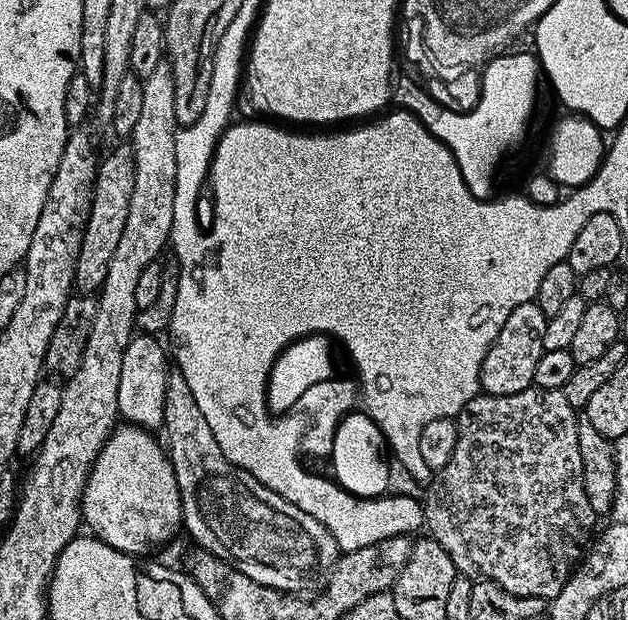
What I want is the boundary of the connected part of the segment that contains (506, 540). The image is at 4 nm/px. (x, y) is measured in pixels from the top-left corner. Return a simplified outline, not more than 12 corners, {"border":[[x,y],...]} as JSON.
{"border":[[561,389],[479,395],[422,516],[553,599],[595,532]]}

